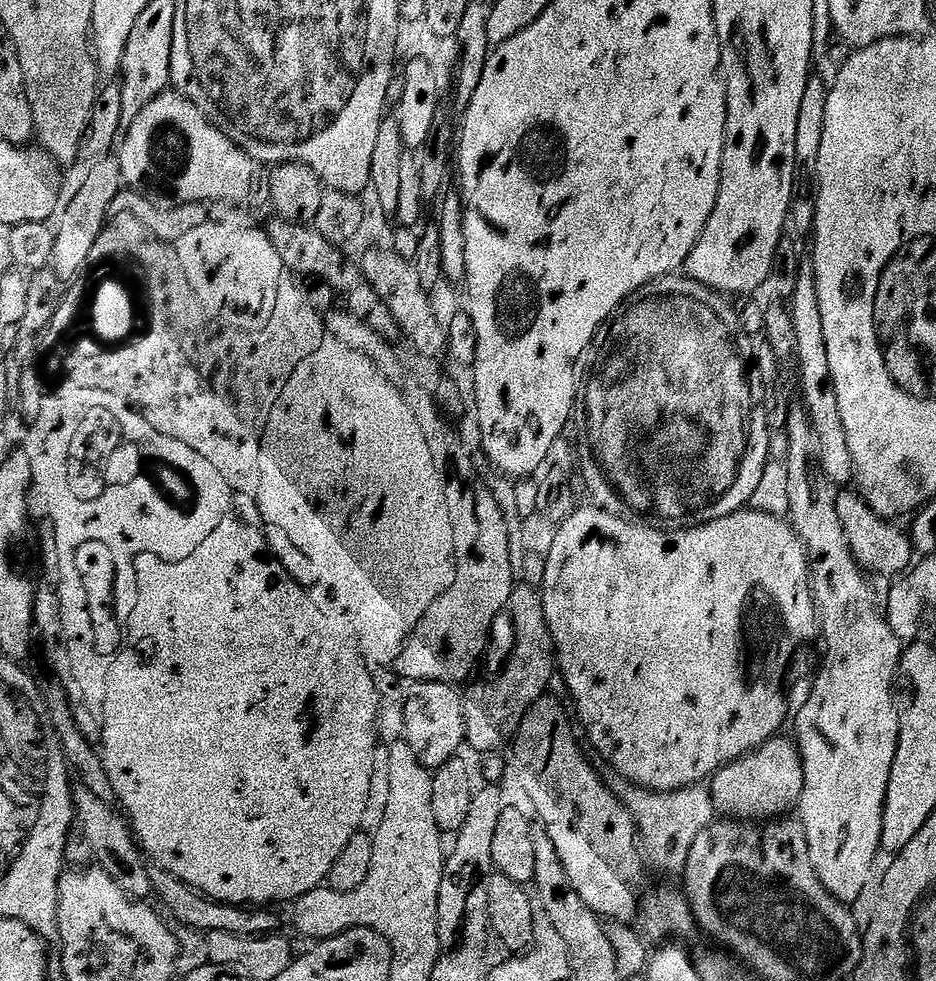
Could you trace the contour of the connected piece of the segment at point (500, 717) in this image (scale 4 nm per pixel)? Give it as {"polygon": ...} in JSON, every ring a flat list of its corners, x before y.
{"polygon":[[517,583,512,590,512,596,508,600,508,607,506,609,507,615,512,615,512,632,516,635,516,645,512,648,512,657,508,660,508,665,504,668,504,673,501,676,496,676,493,680,488,680,485,684,478,684,474,688,470,689,463,693,464,698,464,738,467,744,467,747,470,749,473,748,474,751,480,752,479,754,487,754,490,752,495,752,497,750,503,749,503,744,507,745,509,741,515,737,515,734,518,729,520,729,520,723,525,714,530,710,530,706,534,706,534,702,538,702,540,696,545,695,549,691,548,683,552,680,552,675,555,677,558,672,558,661,556,659,556,643,552,641,552,635,550,634,550,626,546,622,546,610,544,609,544,597,542,595,541,589,539,587,531,588,528,584]]}

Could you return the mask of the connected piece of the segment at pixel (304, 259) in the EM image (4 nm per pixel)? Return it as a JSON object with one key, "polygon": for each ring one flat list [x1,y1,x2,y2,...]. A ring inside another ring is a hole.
{"polygon":[[273,218,268,221,268,237,274,242,274,250,278,250,278,258,286,265,289,272,300,278,317,276,329,283,334,292,347,297,350,302,349,312,362,321,374,334,378,334,389,342,401,337,400,327,397,325,390,308,378,298,378,293,370,282,366,282,364,271,355,259,351,260,343,251,341,245,332,244,315,227,308,224,295,224,293,220]]}

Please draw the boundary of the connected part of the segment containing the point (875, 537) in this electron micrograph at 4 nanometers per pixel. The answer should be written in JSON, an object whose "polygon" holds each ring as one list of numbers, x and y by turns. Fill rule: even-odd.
{"polygon":[[840,490,836,493,836,510,838,512,838,522,842,524,842,530,846,536,846,542,850,546,850,550,854,554,857,564,865,573,873,574,877,572,880,576,896,576,907,573,913,567,914,549,912,547,912,538,907,531,904,532,900,528,895,528,895,523,889,522,884,517,874,514,874,510,870,510,868,503,860,496,856,490]]}

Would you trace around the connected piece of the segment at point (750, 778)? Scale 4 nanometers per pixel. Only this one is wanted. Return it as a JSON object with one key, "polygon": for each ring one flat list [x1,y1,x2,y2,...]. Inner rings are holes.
{"polygon":[[784,734,773,736,745,756,722,765,710,778,713,809,721,817,745,822,768,822,791,813,788,811,799,805,803,789,800,749,795,739,787,740]]}

